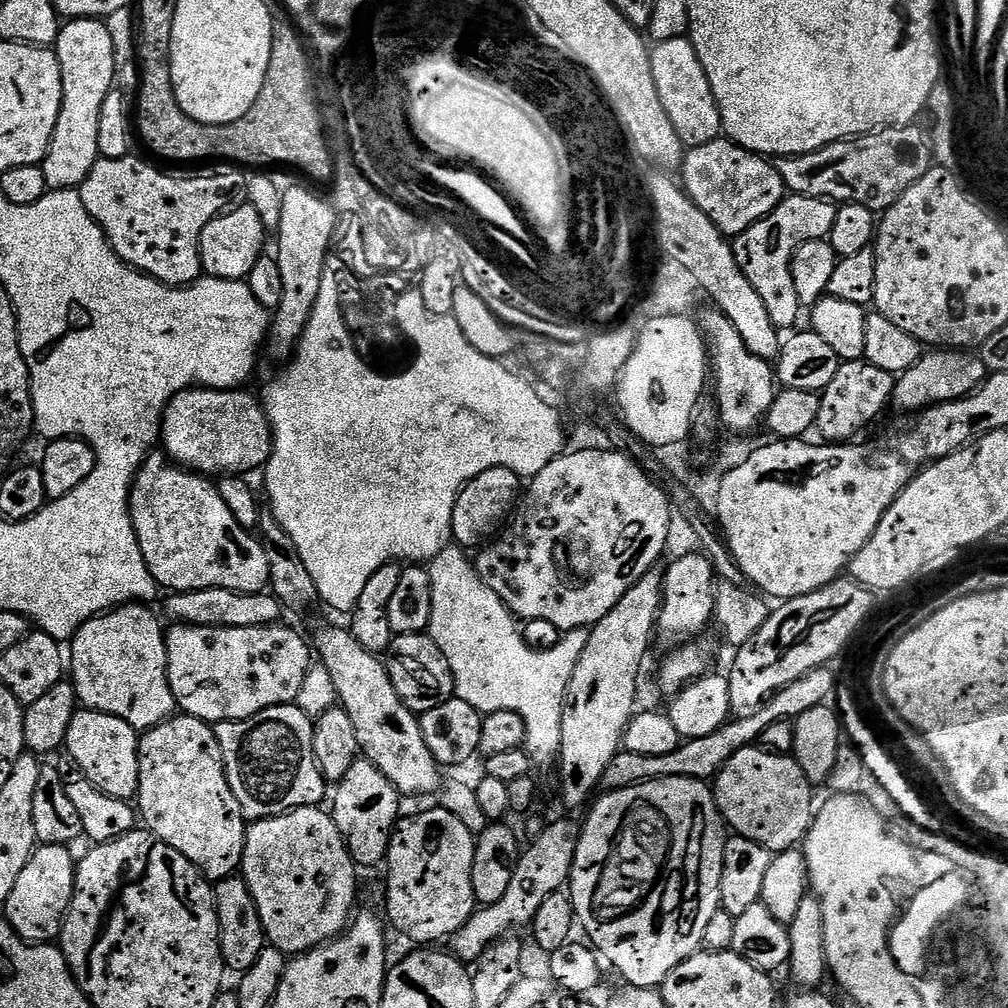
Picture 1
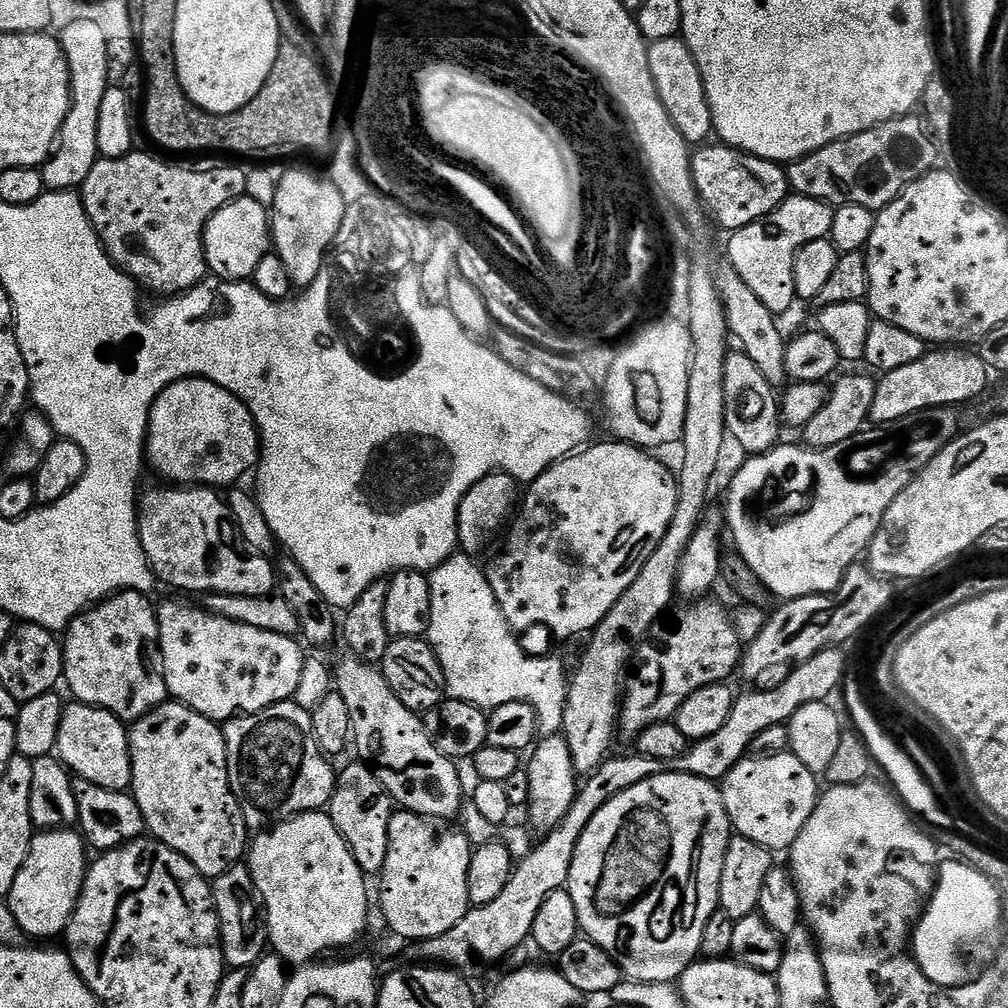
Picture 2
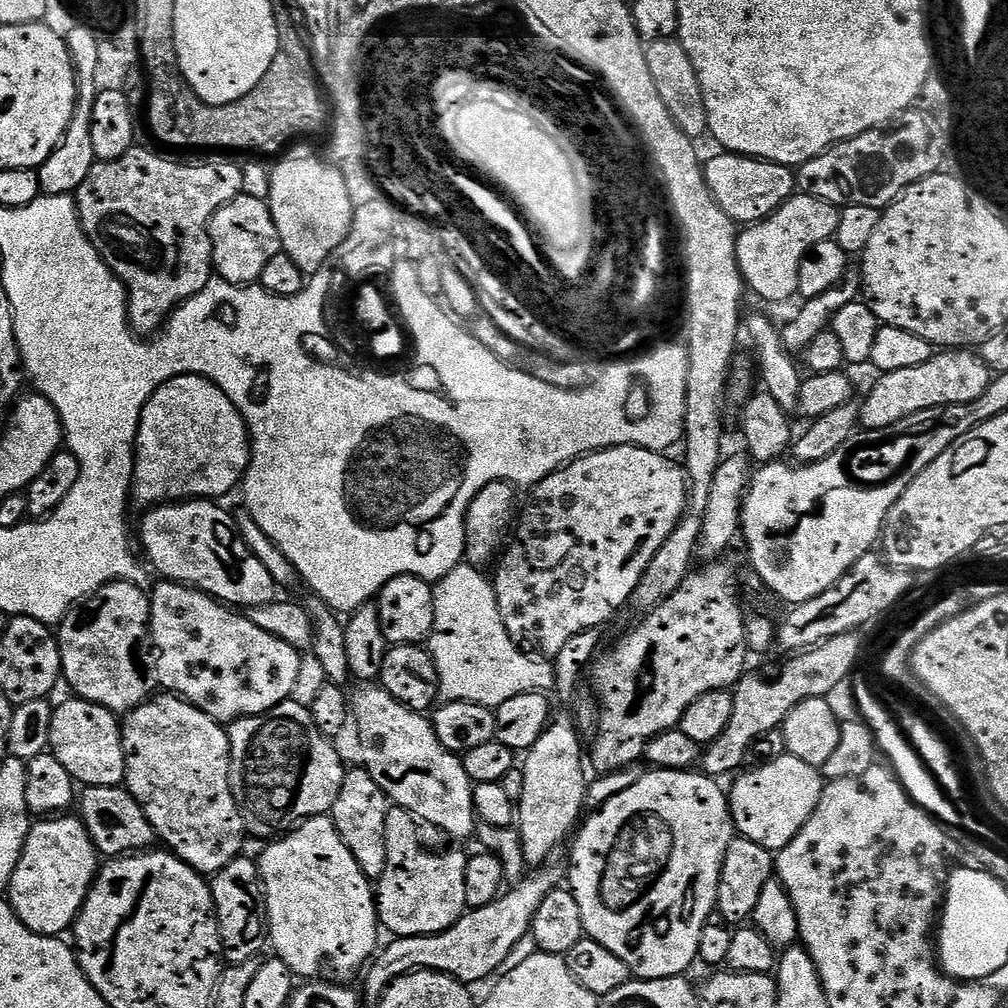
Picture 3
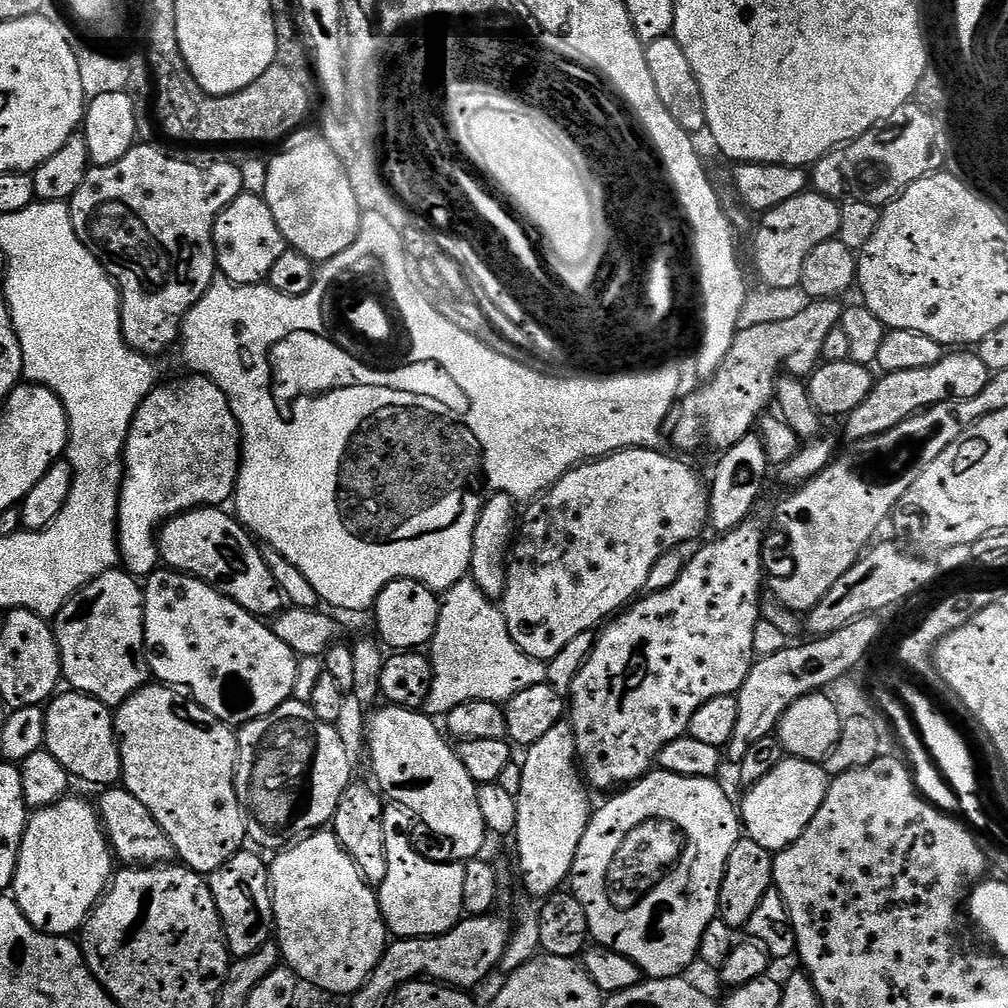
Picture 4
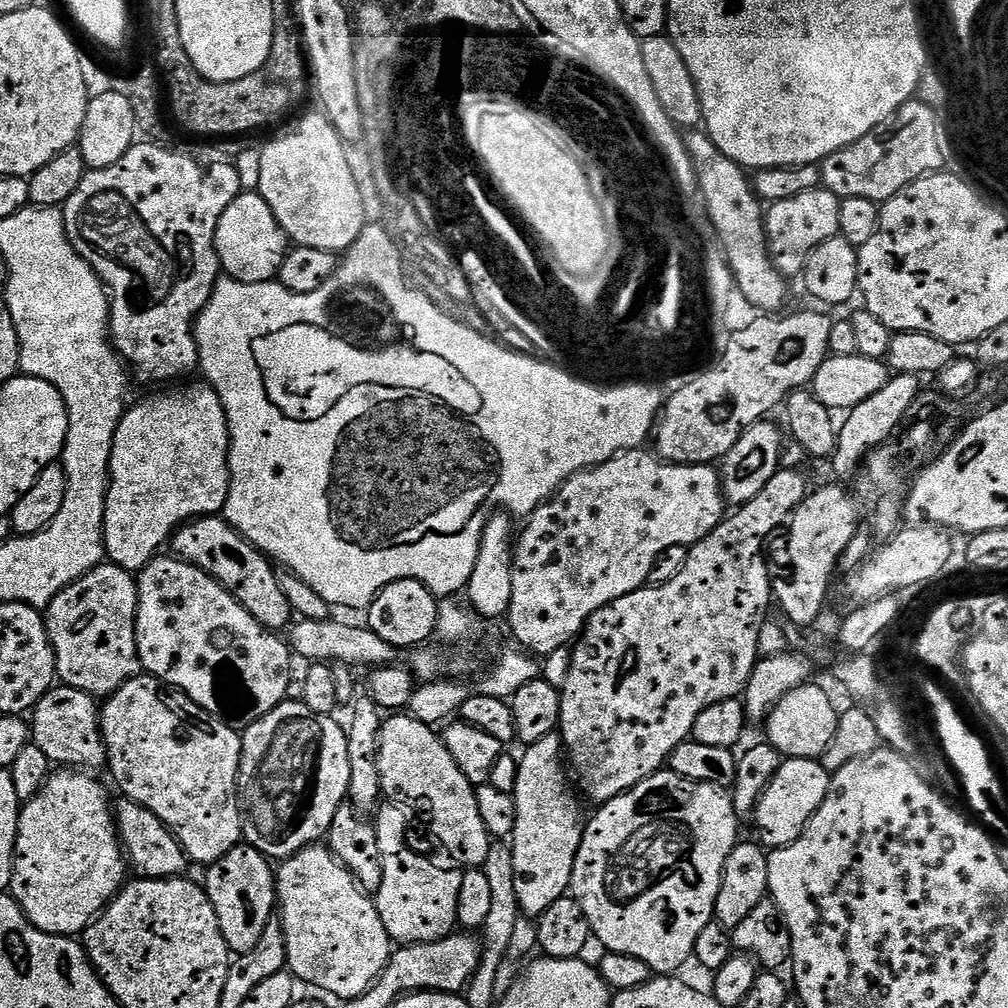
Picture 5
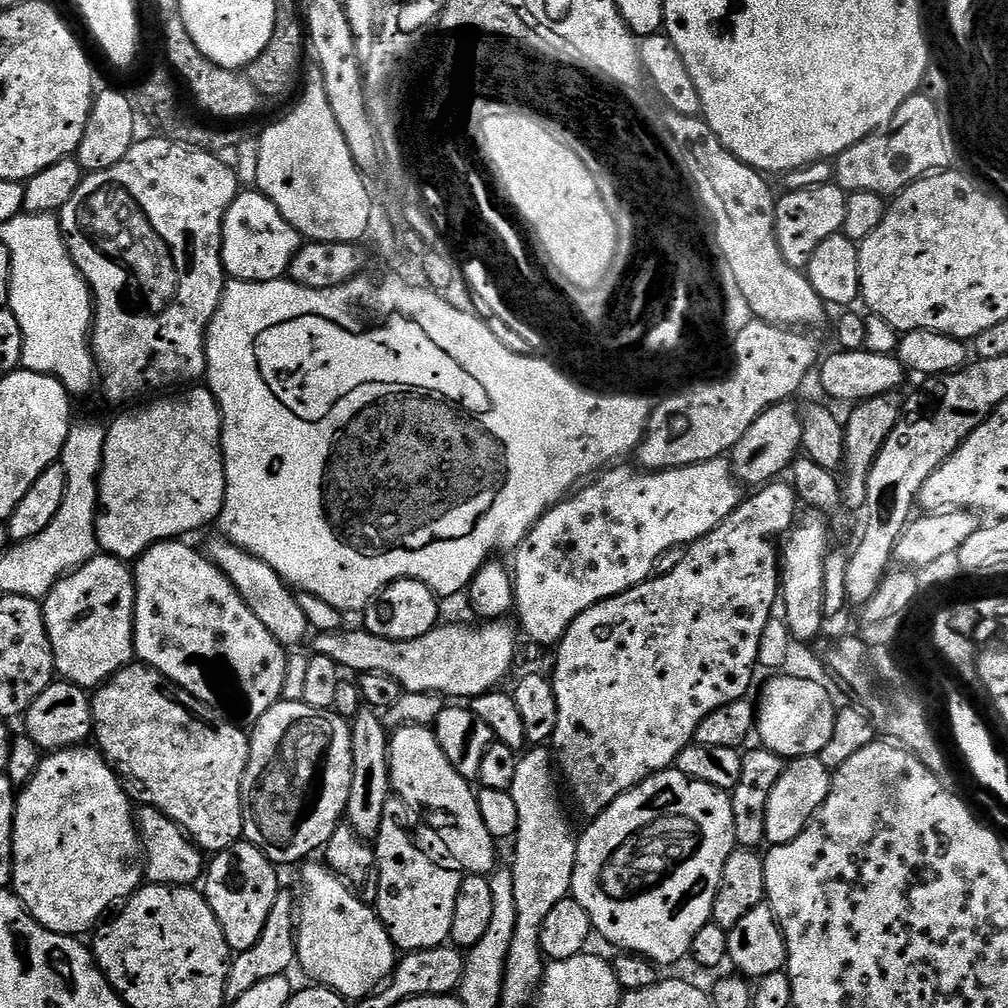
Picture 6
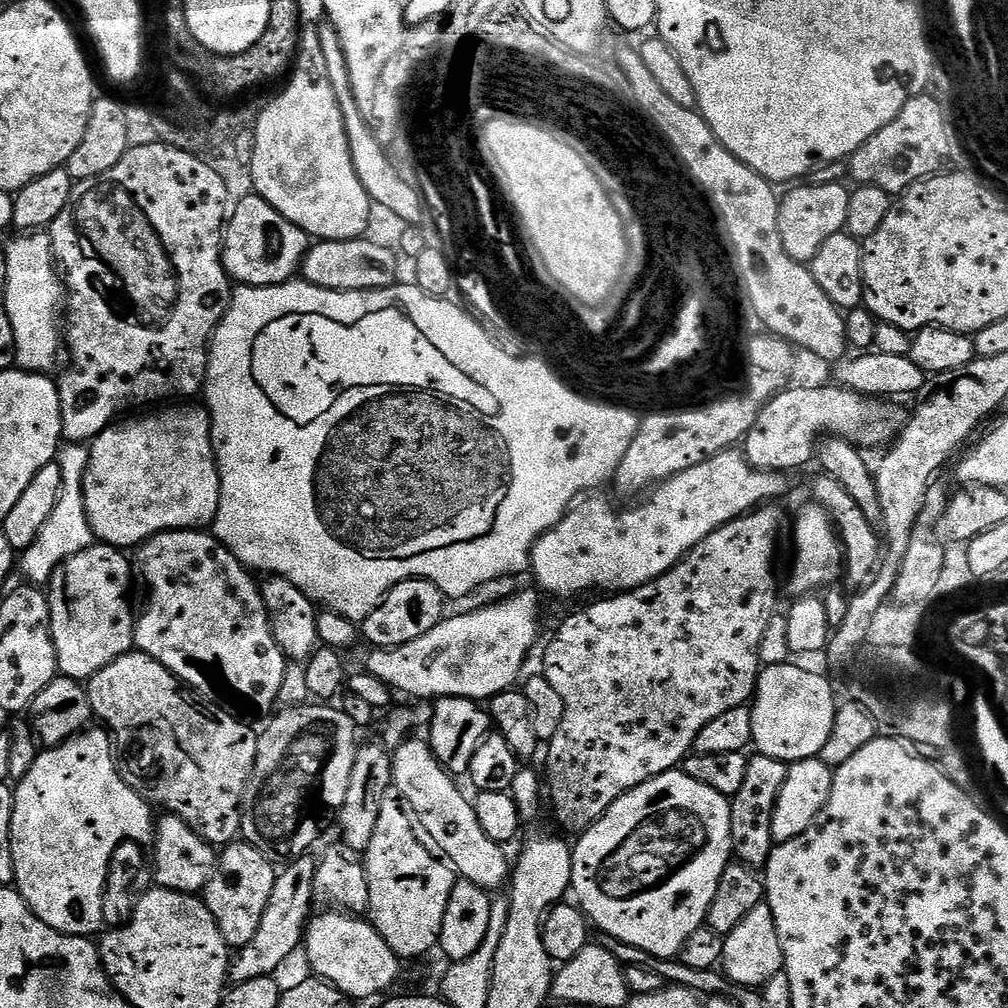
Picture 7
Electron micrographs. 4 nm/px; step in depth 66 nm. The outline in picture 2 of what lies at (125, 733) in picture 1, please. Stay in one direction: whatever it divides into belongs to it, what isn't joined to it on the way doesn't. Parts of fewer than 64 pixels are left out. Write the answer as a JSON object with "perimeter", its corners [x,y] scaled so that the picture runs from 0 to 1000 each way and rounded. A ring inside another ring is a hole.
{"perimeter":[[[78,696],[68,697],[63,703],[62,716],[58,720],[55,749],[72,771],[89,776],[93,780],[118,786],[126,786],[131,781],[131,753],[127,739],[127,722],[124,715],[118,714],[113,707],[105,705],[104,702],[94,702],[92,698]]]}

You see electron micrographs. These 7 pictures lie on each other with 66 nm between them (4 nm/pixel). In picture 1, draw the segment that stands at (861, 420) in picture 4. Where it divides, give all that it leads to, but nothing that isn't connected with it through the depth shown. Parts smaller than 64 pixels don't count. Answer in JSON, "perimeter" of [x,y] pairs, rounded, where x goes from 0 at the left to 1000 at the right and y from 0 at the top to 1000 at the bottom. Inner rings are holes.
{"perimeter":[[[951,346],[923,347],[916,350],[903,367],[890,374],[885,399],[893,407],[911,409],[921,402],[936,401],[963,392],[979,373],[979,365],[970,351]]]}

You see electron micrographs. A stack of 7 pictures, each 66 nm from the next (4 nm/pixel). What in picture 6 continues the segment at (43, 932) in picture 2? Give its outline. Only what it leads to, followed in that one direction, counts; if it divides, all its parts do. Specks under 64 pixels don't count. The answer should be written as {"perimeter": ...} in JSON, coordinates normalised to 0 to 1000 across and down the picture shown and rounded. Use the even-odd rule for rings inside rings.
{"perimeter":[[[87,741],[62,742],[60,745],[45,749],[41,753],[38,764],[32,769],[30,776],[19,783],[16,792],[16,811],[12,820],[11,880],[14,882],[16,890],[24,896],[29,909],[33,909],[42,920],[49,921],[51,925],[57,925],[63,929],[78,930],[79,925],[88,924],[87,926],[90,926],[104,912],[103,904],[110,897],[117,896],[116,898],[118,898],[121,891],[134,885],[136,881],[140,880],[141,874],[144,872],[144,854],[141,852],[141,838],[133,813],[132,795],[129,793],[120,771],[112,765],[110,759],[104,754],[103,747],[99,745],[98,741]]]}

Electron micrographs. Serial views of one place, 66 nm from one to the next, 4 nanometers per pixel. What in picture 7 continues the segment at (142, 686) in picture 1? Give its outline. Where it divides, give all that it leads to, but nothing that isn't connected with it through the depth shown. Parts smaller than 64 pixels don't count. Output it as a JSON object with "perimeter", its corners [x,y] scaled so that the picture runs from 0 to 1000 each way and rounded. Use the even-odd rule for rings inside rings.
{"perimeter":[[[102,538],[92,539],[90,544],[81,546],[77,550],[73,550],[68,556],[63,556],[61,560],[54,565],[51,575],[46,580],[46,590],[48,592],[48,600],[50,601],[50,617],[52,618],[52,636],[54,637],[54,645],[56,646],[56,661],[61,671],[68,671],[71,675],[86,677],[93,669],[97,669],[97,665],[101,665],[101,661],[105,661],[109,657],[113,657],[113,653],[117,653],[121,649],[132,646],[133,636],[135,633],[135,617],[136,612],[131,611],[131,567],[133,571],[133,563],[127,561],[127,556],[122,547],[118,544],[112,544],[111,541]]]}

